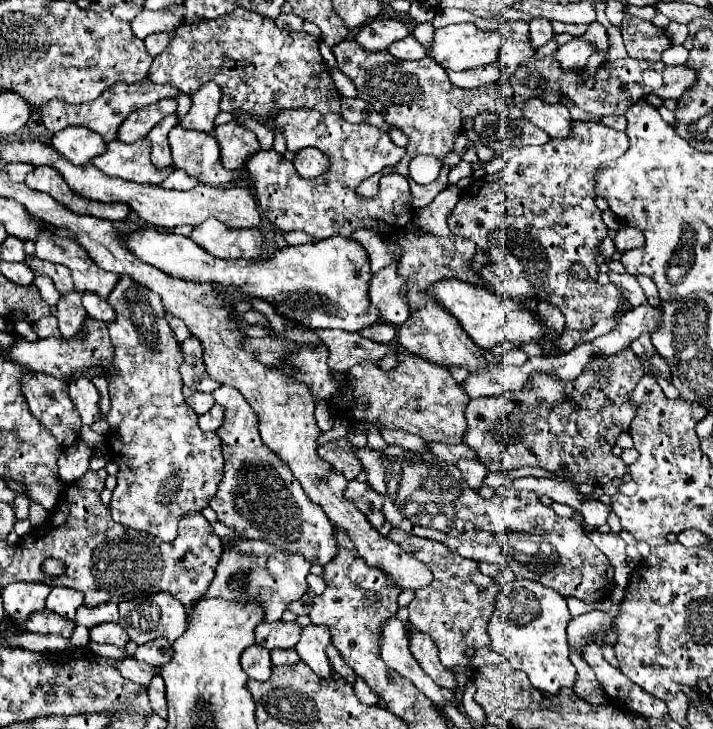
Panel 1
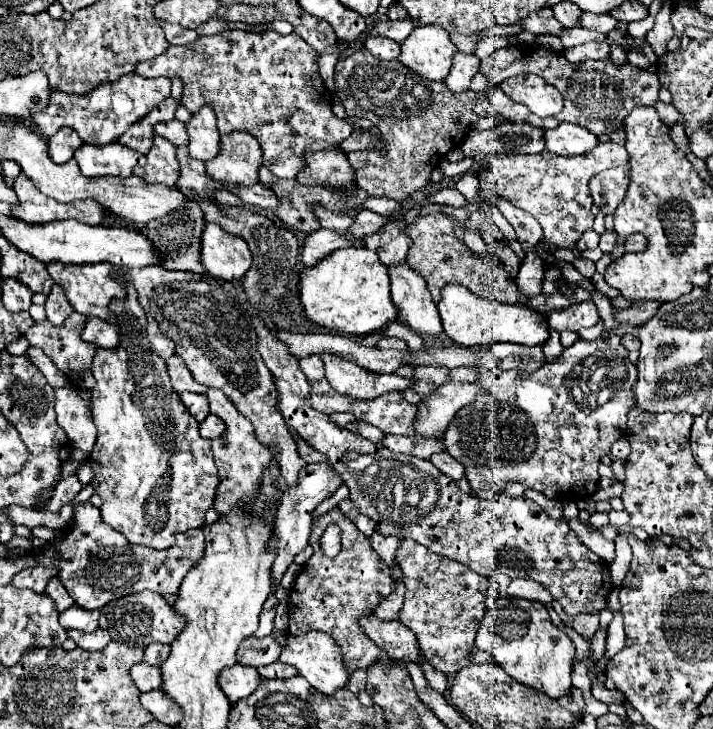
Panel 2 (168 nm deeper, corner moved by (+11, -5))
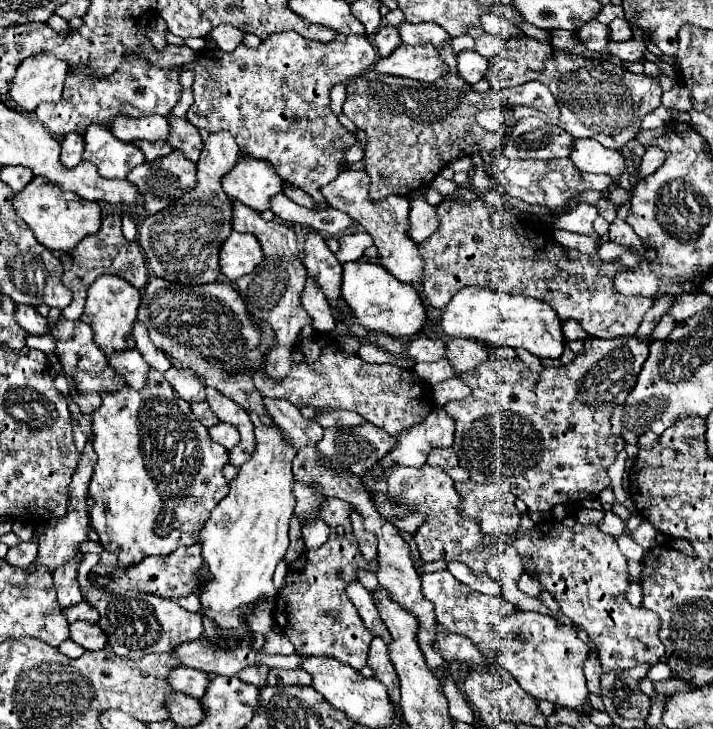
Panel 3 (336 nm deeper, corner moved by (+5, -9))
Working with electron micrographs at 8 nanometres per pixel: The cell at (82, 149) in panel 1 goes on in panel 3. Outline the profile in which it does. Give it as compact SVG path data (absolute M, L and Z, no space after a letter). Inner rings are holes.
M70 133L62 141L62 155L60 161L64 167L76 167L82 161L84 151L84 137L78 133Z

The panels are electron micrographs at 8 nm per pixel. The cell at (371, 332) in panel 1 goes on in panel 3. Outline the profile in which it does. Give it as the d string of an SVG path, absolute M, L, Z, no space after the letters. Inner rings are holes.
M418 337L408 343L408 355L418 363L418 361L440 361L446 359L446 345L440 339L426 339Z

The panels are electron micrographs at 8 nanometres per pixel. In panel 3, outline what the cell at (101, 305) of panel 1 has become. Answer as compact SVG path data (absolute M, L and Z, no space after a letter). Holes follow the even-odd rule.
M124 351L122 355L106 355L110 359L110 365L126 379L126 383L136 389L142 391L146 389L146 377L150 371L150 365L144 361L144 357L140 355L140 351Z

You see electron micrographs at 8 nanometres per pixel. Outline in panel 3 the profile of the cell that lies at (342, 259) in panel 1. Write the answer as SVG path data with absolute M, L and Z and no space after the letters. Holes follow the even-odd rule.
M352 261L344 263L342 273L342 299L354 311L354 327L364 331L382 331L394 337L412 337L422 331L426 321L426 307L412 285L400 283L384 267Z

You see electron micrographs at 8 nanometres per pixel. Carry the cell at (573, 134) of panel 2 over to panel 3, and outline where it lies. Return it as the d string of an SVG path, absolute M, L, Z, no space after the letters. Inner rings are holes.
M578 139L570 157L574 159L574 165L578 165L582 171L610 175L614 187L620 185L620 177L628 169L622 153L618 153L616 149L606 149L600 143L594 143L594 139Z

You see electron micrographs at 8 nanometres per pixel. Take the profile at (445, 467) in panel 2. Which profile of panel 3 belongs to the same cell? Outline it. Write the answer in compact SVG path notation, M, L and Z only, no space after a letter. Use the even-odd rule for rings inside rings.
M436 447L430 455L428 455L428 463L434 467L456 467L458 465L458 457L454 453L452 447Z

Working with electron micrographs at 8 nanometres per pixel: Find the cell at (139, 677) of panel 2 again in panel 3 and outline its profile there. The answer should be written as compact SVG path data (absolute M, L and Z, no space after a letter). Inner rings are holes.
M178 667L178 669L170 671L168 683L174 691L182 691L186 695L202 699L206 693L206 687L210 683L210 675L206 671L198 671L198 669L190 669L190 667Z

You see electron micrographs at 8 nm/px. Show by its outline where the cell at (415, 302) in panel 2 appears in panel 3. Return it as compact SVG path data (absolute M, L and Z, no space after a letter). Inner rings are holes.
M342 171L332 183L328 183L322 189L322 195L326 197L328 205L350 215L354 221L362 223L362 227L372 235L374 245L380 251L380 259L382 265L402 283L422 283L422 257L418 253L416 243L412 243L410 235L408 235L408 213L410 213L410 203L406 197L398 197L398 195L390 195L384 199L384 205L378 205L376 201L370 201L368 197L368 187L370 187L370 179L366 171Z

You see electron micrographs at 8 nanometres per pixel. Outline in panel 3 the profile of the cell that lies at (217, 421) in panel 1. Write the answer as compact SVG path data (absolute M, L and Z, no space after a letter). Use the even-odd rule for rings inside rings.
M218 423L218 425L214 425L212 429L208 429L208 435L210 435L212 441L220 443L220 445L226 447L228 451L240 441L240 433L238 433L238 429L236 429L236 427L230 427L230 425L226 425L226 423Z

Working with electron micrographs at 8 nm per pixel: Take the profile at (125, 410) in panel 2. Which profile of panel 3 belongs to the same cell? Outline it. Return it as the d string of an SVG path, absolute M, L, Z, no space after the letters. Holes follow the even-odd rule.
M150 369L148 375L148 389L146 391L134 391L132 387L128 387L126 391L122 391L122 395L104 395L102 405L98 411L92 413L92 431L94 431L94 451L98 455L98 463L92 475L92 483L90 483L90 497L94 499L94 505L90 507L90 525L96 529L98 537L100 537L100 545L106 551L118 551L118 567L126 569L134 563L140 563L144 557L148 555L170 555L172 551L176 551L182 545L196 545L200 543L200 531L206 523L206 519L210 517L212 509L228 495L230 485L222 475L224 465L228 463L228 451L222 449L218 443L214 443L208 435L208 429L194 417L194 413L190 411L190 405L184 399L176 399L174 391L170 387L170 383L166 383L164 375Z

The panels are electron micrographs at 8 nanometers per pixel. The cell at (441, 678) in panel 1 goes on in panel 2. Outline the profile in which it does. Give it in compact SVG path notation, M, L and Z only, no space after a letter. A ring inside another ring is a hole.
M372 615L370 619L364 619L362 627L368 631L368 637L388 653L390 659L420 663L420 647L416 635L400 621L380 621L376 615Z

